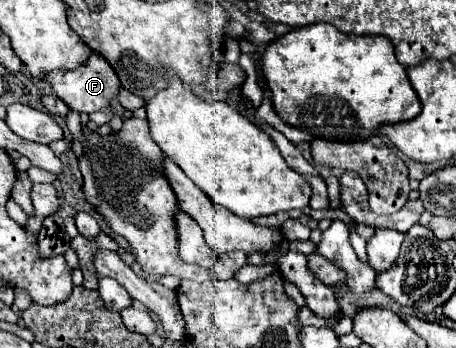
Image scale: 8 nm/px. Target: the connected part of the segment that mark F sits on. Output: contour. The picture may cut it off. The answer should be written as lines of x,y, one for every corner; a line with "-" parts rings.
92,52
86,60
86,64
82,64
80,68
74,68
74,70
52,70
44,76
44,82
48,82
52,86
52,90
56,92
56,96
68,104
70,110
76,110
76,112
86,112
86,114
92,114
92,112
100,112
100,110
110,110
112,116
110,116
110,122
108,126
112,128
112,132
116,134
120,128
122,128
122,118
120,114
112,108
112,102
116,100
118,92
120,92
120,80
116,76
116,72
112,70
112,66
108,64
108,60
104,60
100,54

